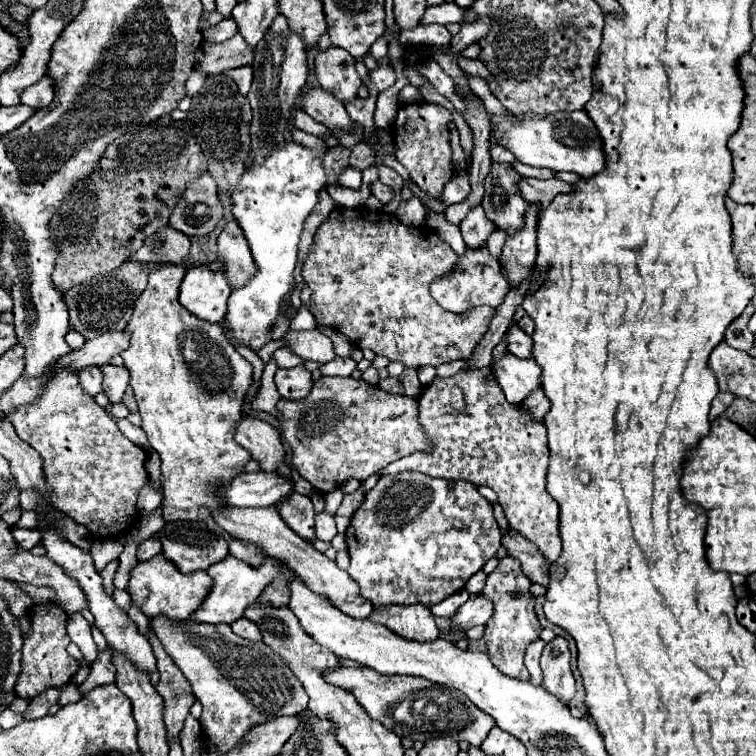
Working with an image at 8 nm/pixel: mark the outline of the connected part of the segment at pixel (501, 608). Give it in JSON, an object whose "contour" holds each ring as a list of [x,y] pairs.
{"contour":[[[506,556],[498,562],[496,570],[492,574],[488,574],[486,586],[478,594],[478,596],[486,596],[494,606],[494,616],[488,620],[486,632],[484,632],[486,654],[496,664],[498,670],[502,670],[506,676],[518,678],[518,680],[530,678],[530,674],[524,666],[524,652],[526,652],[528,644],[538,640],[538,636],[542,632],[542,626],[534,612],[534,596],[530,592],[530,586],[532,586],[532,582],[520,570],[518,560],[512,560],[512,556]]]}

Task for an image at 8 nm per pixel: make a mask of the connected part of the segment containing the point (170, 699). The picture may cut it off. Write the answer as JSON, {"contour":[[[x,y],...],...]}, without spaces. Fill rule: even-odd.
{"contour":[[[152,628],[148,630],[148,640],[150,640],[154,654],[156,654],[156,660],[158,660],[158,672],[160,672],[158,694],[164,698],[164,704],[166,704],[164,722],[166,722],[168,740],[170,740],[172,736],[180,736],[184,718],[188,716],[188,710],[196,702],[196,698],[192,694],[190,682],[178,670],[174,660],[166,654],[166,650],[162,648],[162,644]]]}

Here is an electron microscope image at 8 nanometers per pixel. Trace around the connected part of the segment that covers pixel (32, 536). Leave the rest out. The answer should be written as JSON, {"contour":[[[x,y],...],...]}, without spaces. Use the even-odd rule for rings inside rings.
{"contour":[[[12,528],[12,536],[14,536],[16,544],[18,544],[18,546],[22,546],[24,550],[34,548],[34,546],[42,540],[42,536],[40,536],[40,532],[38,532],[38,530],[22,530],[22,528]]]}

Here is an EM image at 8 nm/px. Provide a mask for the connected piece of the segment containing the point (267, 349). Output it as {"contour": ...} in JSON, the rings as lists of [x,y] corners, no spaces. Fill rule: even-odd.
{"contour":[[[272,340],[272,342],[268,342],[264,348],[256,350],[256,354],[260,356],[260,360],[262,360],[264,364],[268,364],[268,362],[270,362],[270,358],[272,358],[272,354],[274,354],[280,346],[282,346],[282,340]]]}

